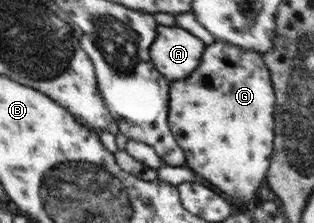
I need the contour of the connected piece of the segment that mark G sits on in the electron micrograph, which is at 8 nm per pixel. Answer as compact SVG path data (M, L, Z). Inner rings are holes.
M227 41L215 43L207 49L203 67L195 71L191 79L175 81L173 93L170 95L170 124L186 151L188 166L223 192L247 203L253 201L255 197L260 199L259 195L263 195L263 187L268 185L271 163L275 161L274 115L277 95L264 56L244 47L235 47L234 43Z

